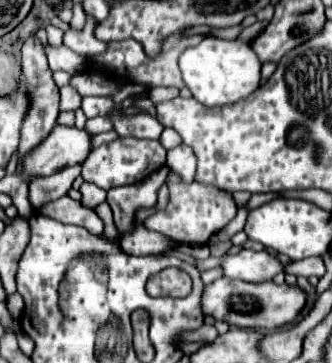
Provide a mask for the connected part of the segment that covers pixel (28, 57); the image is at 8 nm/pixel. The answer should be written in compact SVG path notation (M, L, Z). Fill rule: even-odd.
M30 35L30 39L22 45L22 81L26 83L26 91L30 95L30 111L26 111L26 119L22 121L20 131L20 157L32 151L56 125L58 117L58 87L52 81L52 71L48 67L48 59L44 53L44 43L36 35Z

